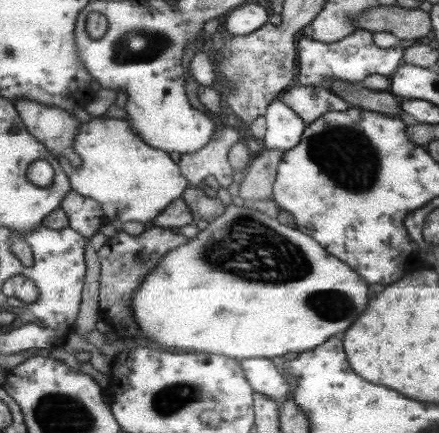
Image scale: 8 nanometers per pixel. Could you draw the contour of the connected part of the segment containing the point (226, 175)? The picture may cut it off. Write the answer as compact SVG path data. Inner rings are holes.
M224 128L218 137L210 140L201 151L181 156L180 168L189 181L196 187L207 176L214 176L222 188L228 188L233 180L234 171L229 161L230 148L241 141L234 128Z

